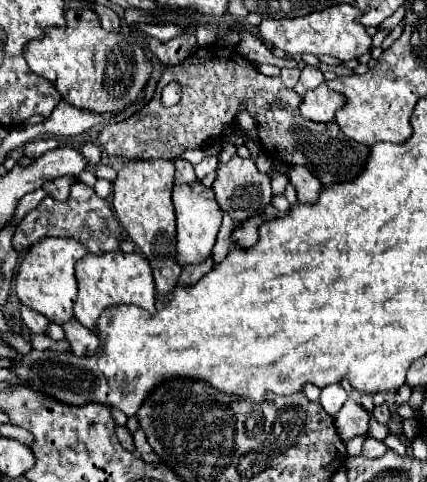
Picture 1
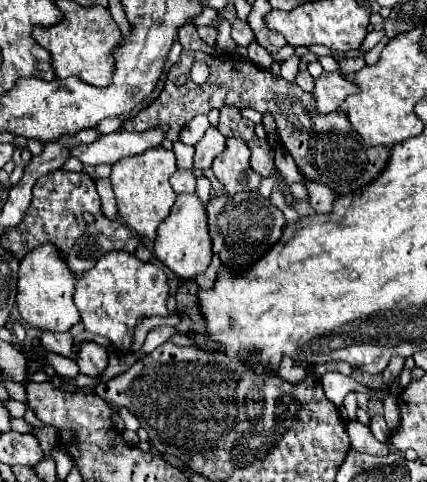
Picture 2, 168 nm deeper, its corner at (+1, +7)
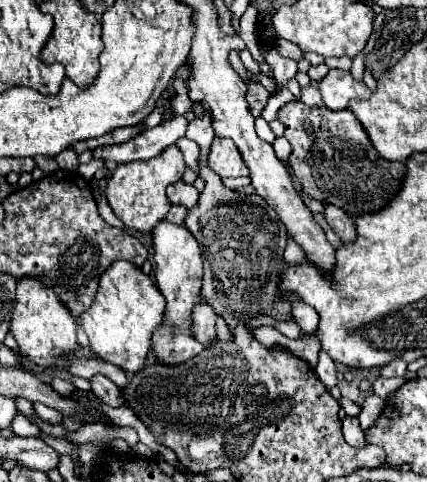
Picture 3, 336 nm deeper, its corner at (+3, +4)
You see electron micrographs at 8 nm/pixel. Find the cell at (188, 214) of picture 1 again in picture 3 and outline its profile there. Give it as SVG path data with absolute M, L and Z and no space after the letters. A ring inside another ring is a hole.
M160 221L154 227L154 261L156 261L156 287L166 299L166 311L162 325L152 333L152 357L164 365L180 365L192 357L196 357L204 347L194 339L190 325L190 313L200 301L202 287L202 257L200 247L192 233L184 225L174 225L168 221Z

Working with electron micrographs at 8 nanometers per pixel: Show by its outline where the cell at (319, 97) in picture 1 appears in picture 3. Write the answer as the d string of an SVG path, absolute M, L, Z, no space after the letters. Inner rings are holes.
M330 69L328 75L320 81L320 93L328 109L346 109L350 99L370 99L372 91L364 81L354 79L348 71Z

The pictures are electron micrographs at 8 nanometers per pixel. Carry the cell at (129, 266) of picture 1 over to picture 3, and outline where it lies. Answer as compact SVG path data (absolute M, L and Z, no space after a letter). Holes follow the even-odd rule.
M124 261L112 263L112 267L108 267L104 271L104 275L100 277L100 287L94 297L94 303L90 305L90 309L86 313L80 315L80 327L88 335L88 347L90 347L92 355L106 363L122 367L126 373L142 371L146 365L146 359L148 359L148 351L150 351L150 335L160 325L160 321L164 317L164 307L166 307L164 297L154 287L154 281L148 275L144 275L132 263L124 263Z

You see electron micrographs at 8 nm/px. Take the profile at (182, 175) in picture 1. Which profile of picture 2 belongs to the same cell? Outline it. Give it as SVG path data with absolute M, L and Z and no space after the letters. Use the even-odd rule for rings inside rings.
M176 170L170 176L170 184L176 192L194 192L196 190L196 176L192 170Z

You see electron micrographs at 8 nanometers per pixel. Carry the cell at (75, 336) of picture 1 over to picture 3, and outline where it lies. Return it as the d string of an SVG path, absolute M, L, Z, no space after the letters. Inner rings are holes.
M94 375L90 383L92 383L92 393L104 405L110 405L110 407L122 407L124 405L124 397L120 395L118 387L110 379L106 379L104 375Z

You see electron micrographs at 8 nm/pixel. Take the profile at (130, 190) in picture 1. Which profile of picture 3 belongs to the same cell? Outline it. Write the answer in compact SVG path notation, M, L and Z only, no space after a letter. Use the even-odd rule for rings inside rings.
M172 145L154 159L118 165L114 169L112 177L108 179L104 195L106 195L112 211L116 213L116 217L120 221L124 221L126 227L136 229L136 231L152 231L156 227L156 223L170 209L170 201L166 197L166 187L170 183L180 181L184 171L186 171L186 163L184 163L182 151L176 145Z

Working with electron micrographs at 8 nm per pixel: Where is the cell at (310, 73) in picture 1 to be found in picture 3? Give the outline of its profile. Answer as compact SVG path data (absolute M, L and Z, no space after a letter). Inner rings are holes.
M312 85L302 87L300 101L302 101L302 103L306 103L306 105L310 105L310 107L320 107L320 105L324 105L324 101L320 99L320 91L318 91L316 87L312 87Z

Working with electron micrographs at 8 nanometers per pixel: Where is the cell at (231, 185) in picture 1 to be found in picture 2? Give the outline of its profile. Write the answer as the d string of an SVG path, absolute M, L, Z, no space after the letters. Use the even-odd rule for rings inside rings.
M228 138L226 150L212 162L216 178L224 186L224 194L234 196L238 192L258 192L262 176L250 168L250 150L244 140Z

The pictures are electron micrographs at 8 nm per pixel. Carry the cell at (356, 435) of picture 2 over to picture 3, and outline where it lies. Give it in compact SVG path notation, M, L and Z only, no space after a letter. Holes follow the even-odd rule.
M356 417L342 419L342 433L344 433L344 439L346 439L348 445L352 445L352 447L364 447L366 445L364 431L362 431Z

